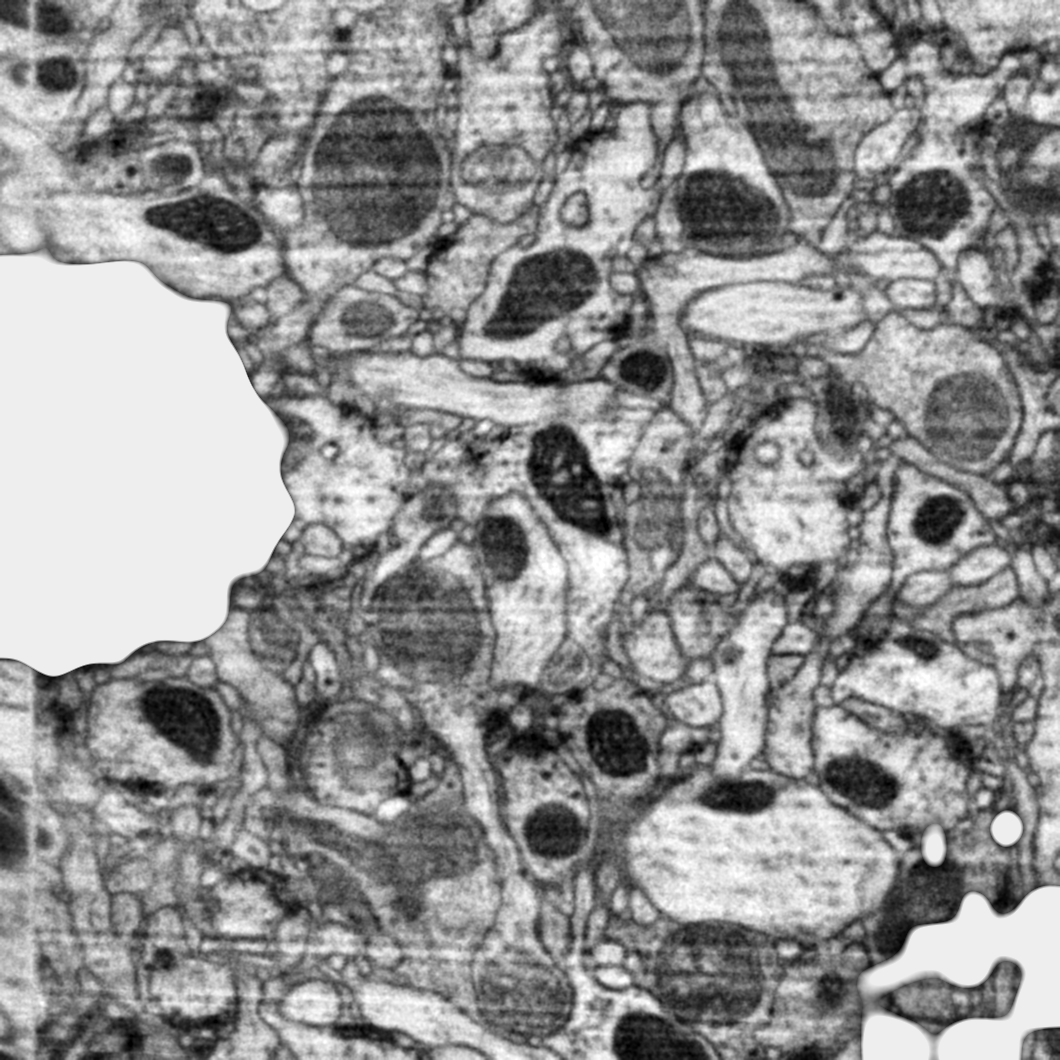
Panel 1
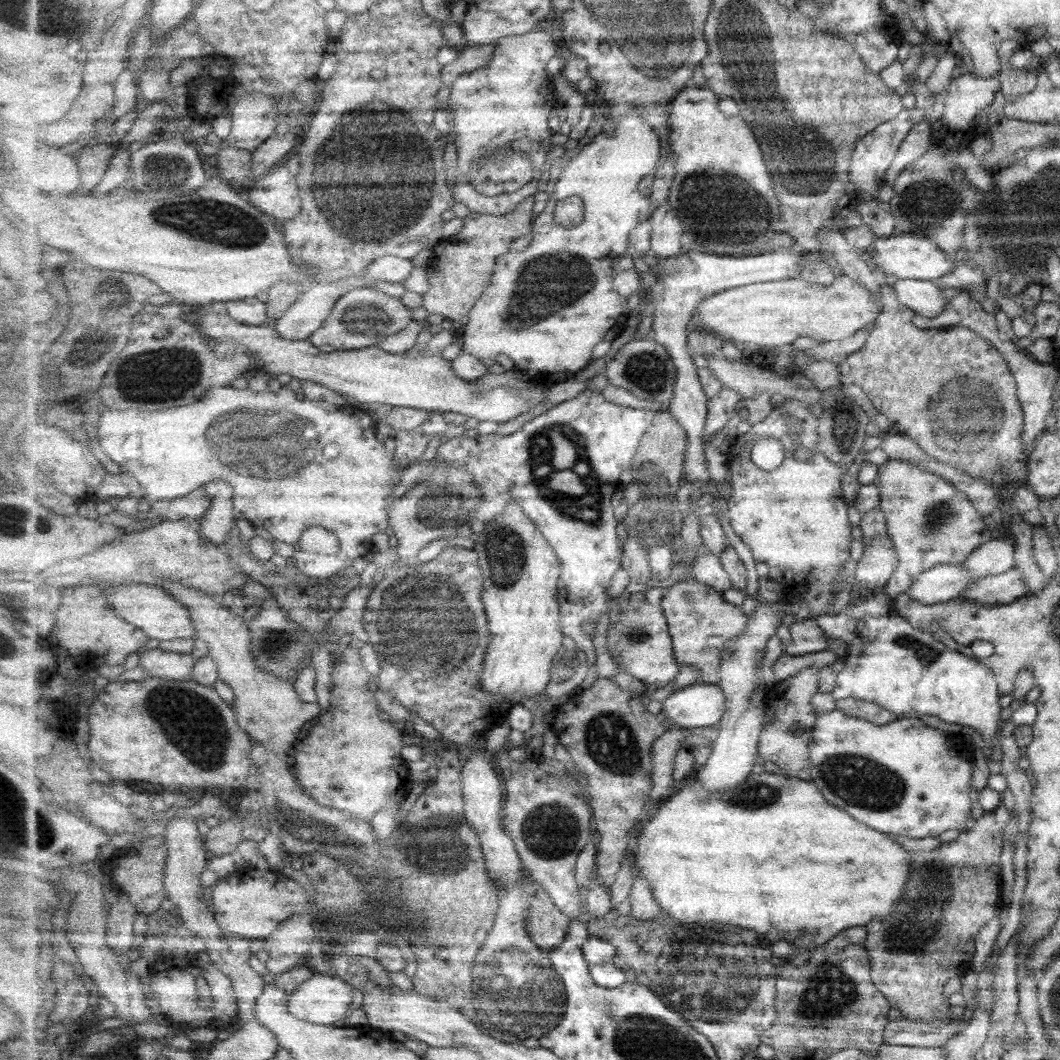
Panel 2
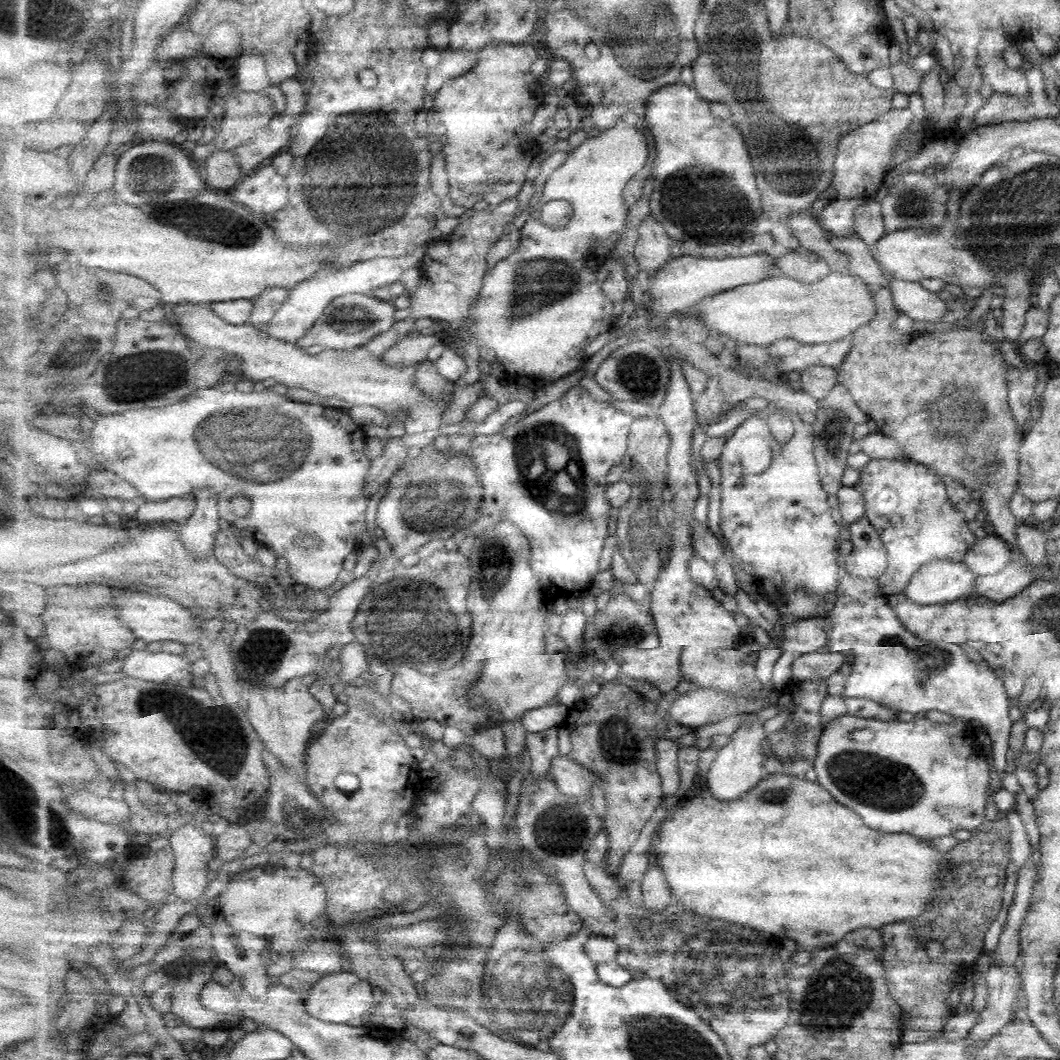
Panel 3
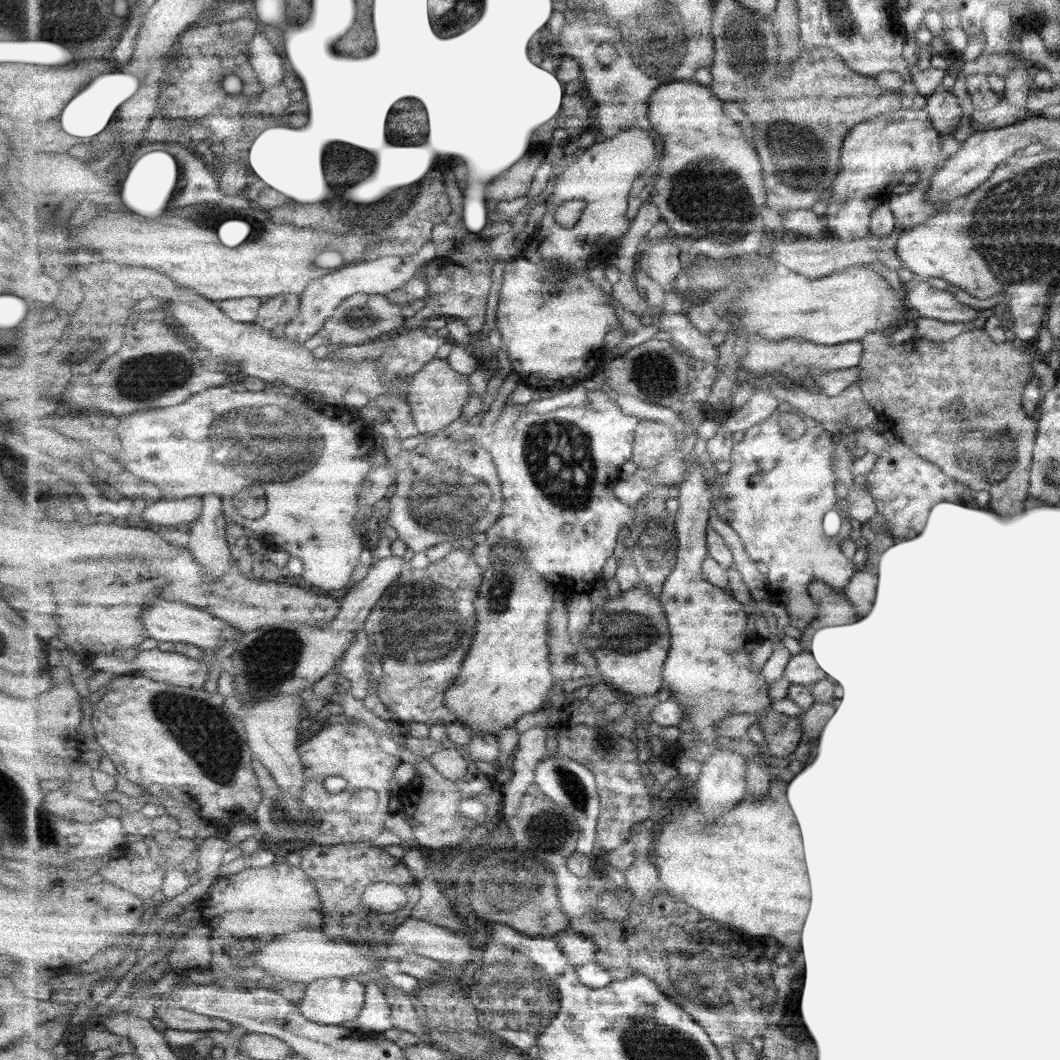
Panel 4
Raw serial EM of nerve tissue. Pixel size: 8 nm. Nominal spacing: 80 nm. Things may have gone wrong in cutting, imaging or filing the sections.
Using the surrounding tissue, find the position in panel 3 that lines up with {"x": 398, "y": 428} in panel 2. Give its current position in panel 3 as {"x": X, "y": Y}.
{"x": 387, "y": 429}

